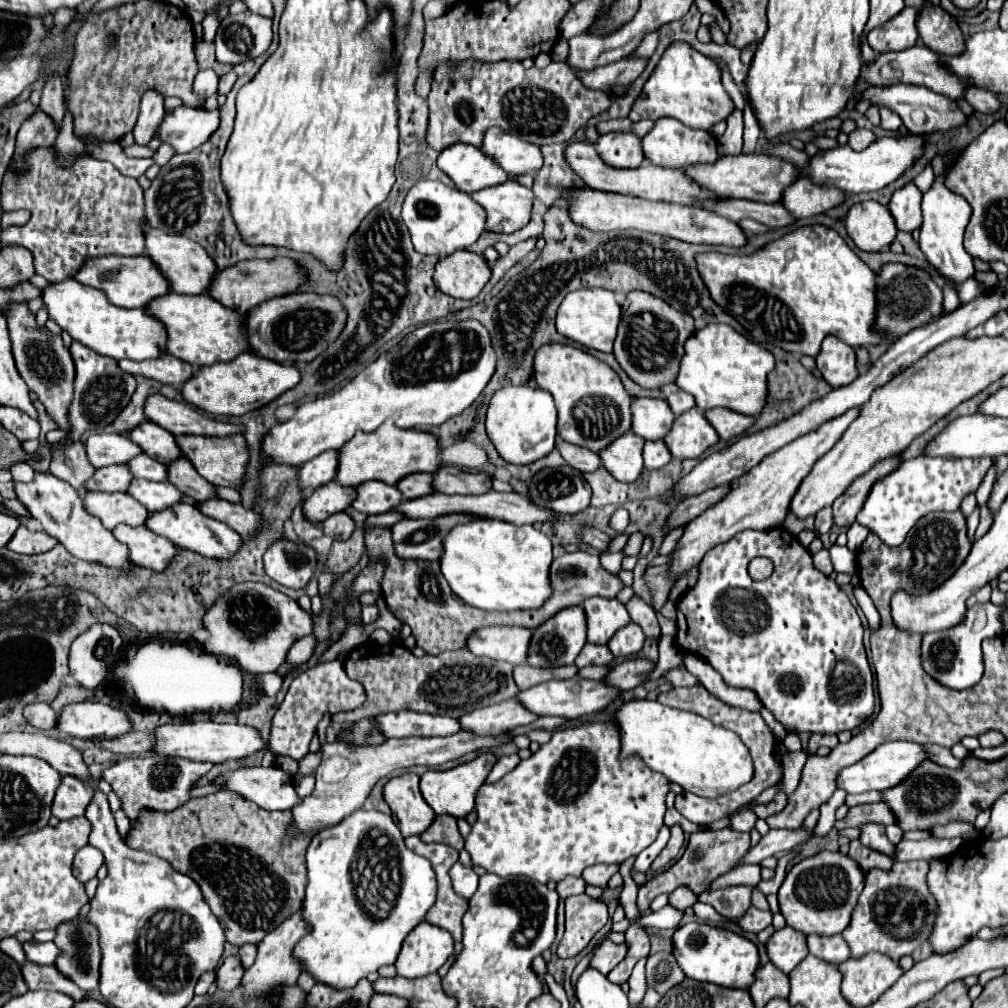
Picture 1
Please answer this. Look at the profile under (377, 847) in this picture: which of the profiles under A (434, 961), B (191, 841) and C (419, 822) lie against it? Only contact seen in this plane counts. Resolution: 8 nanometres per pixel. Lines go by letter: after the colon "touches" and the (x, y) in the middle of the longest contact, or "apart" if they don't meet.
A: touches (404, 940)
B: touches (306, 873)
C: touches (396, 826)

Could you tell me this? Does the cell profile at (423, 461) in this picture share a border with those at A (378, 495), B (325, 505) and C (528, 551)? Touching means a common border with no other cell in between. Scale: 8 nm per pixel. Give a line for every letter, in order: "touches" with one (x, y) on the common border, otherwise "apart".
A: touches (377, 480)
B: touches (344, 485)
C: apart

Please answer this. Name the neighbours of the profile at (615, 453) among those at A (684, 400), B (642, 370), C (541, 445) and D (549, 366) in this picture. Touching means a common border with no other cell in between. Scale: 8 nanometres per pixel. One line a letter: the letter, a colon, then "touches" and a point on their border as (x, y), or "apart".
A: apart
B: apart
C: apart
D: touches (613, 441)

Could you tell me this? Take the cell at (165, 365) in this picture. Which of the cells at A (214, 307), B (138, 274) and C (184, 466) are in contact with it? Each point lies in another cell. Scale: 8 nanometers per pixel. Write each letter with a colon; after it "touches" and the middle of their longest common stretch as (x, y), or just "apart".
A: touches (181, 359)
B: apart
C: apart

